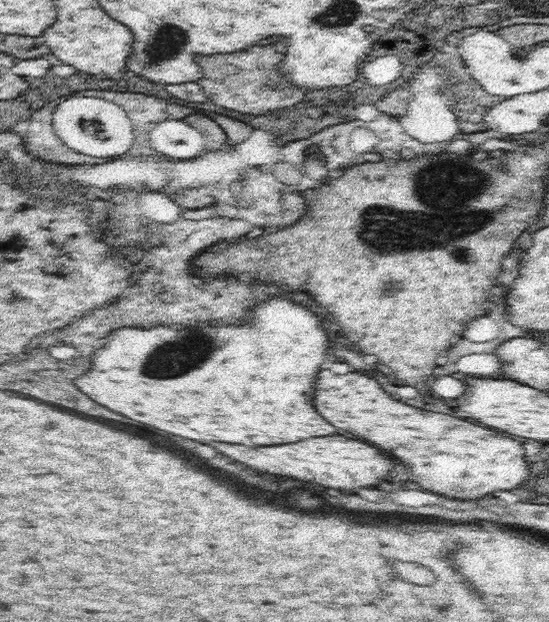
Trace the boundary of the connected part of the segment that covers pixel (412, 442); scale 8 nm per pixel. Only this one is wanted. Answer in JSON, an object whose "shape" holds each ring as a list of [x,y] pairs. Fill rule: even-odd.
{"shape":[[[320,370],[314,408],[338,430],[352,432],[354,438],[370,442],[396,456],[400,462],[410,464],[410,480],[436,494],[450,498],[482,498],[496,490],[512,490],[528,476],[522,444],[508,438],[508,434],[396,402],[374,378],[358,372],[340,376],[330,370]]]}

